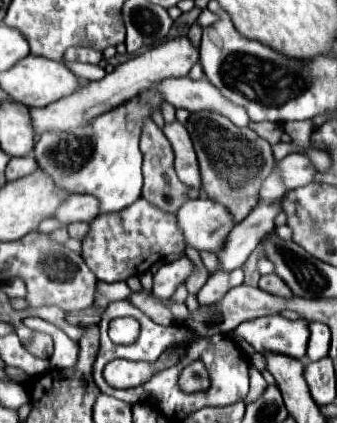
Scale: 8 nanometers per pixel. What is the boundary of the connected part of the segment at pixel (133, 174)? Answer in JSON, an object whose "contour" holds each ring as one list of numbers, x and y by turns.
{"contour":[[149,90,141,96,135,96,125,106,117,106,85,126,77,126,67,132,45,132,33,148,33,158,39,168,45,170,61,190,69,194,91,194,99,200,99,214,119,212,131,206,143,186,141,176,141,120,143,114,149,114,151,108,159,108,161,94]]}

